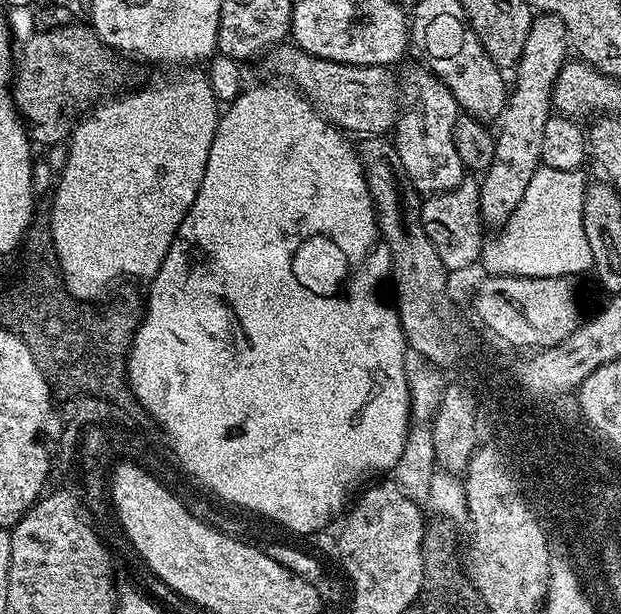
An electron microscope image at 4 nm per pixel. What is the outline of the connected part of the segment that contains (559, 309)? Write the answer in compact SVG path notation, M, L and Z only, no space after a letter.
M489 275L480 284L474 296L488 324L501 335L517 343L518 350L549 348L574 334L582 323L580 308L576 305L576 288L568 276L554 278L526 278L525 276Z

